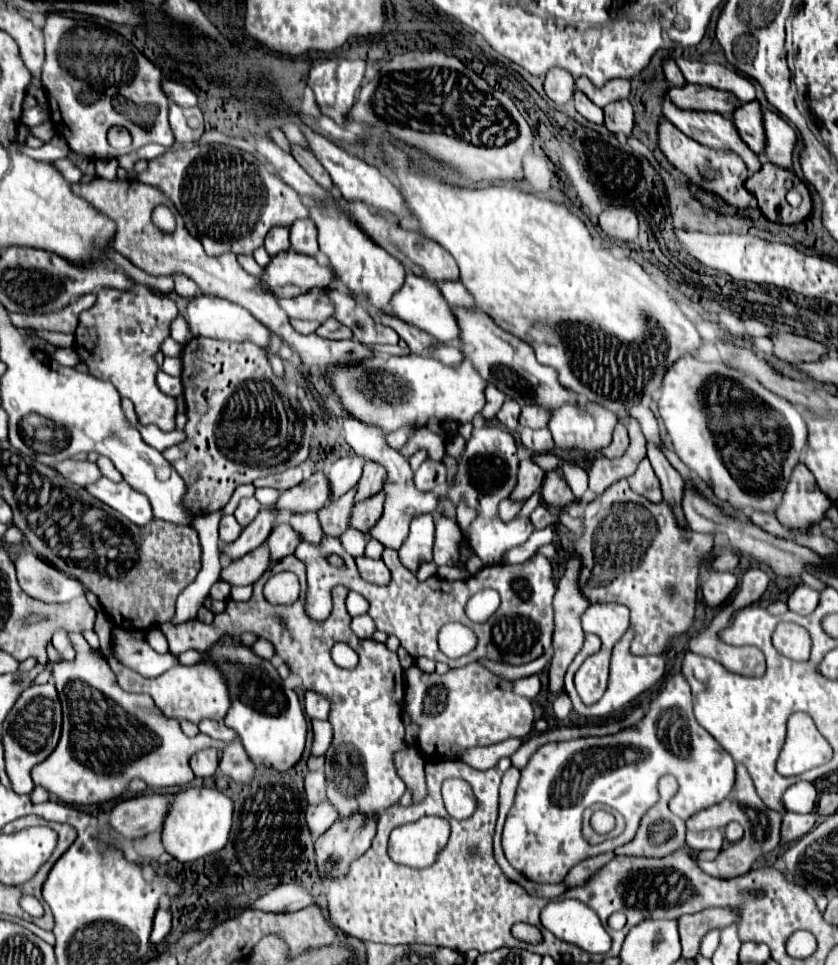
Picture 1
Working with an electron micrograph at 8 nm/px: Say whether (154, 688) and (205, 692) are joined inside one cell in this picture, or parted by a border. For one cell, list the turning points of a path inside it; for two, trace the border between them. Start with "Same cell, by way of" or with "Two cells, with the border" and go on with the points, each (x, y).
Same cell, by way of (180, 686), (194, 683)

